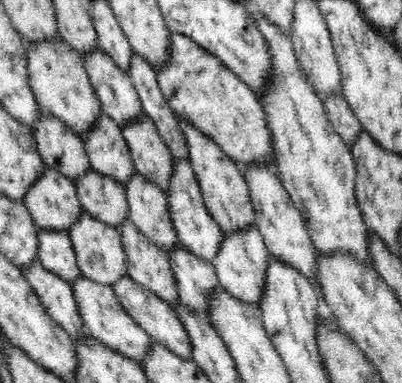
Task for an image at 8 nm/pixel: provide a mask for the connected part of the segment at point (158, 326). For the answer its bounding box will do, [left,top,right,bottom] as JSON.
[111,274,194,360]

